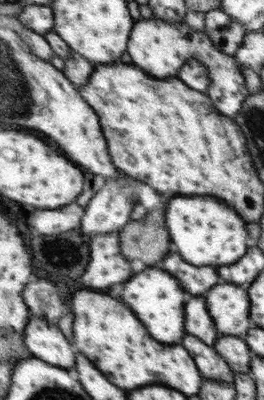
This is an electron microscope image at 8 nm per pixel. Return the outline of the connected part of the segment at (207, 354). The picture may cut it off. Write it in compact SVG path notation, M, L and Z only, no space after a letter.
M187 336L185 346L189 348L189 352L193 352L193 356L197 356L197 364L206 379L236 382L236 372L216 347L205 344L197 336Z

